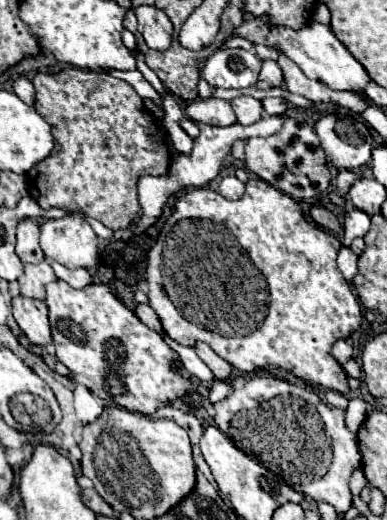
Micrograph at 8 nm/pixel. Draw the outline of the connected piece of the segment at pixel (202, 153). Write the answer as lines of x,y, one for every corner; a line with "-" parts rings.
269,115
269,117
261,117
257,123
253,125
229,125
229,127
213,127
213,125
203,125
199,123
201,135
195,139
195,147
191,151
191,155
177,155
169,167
169,173
161,175
161,177
141,177
137,183
137,191
139,191
139,203
141,203
141,217
137,219
135,227
131,229
133,235
141,235
143,231
147,231
151,225
155,225
155,221
163,215
163,205
167,203
167,199
187,187
205,187
211,179
217,177
223,159
231,153
231,145
237,139
251,139
251,137
269,137
275,135
277,131
281,131
285,117
283,115

